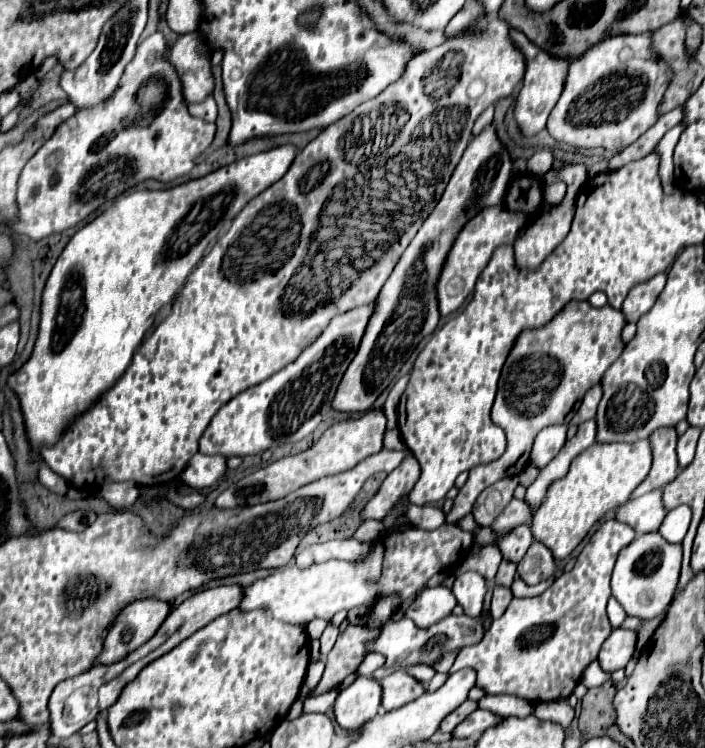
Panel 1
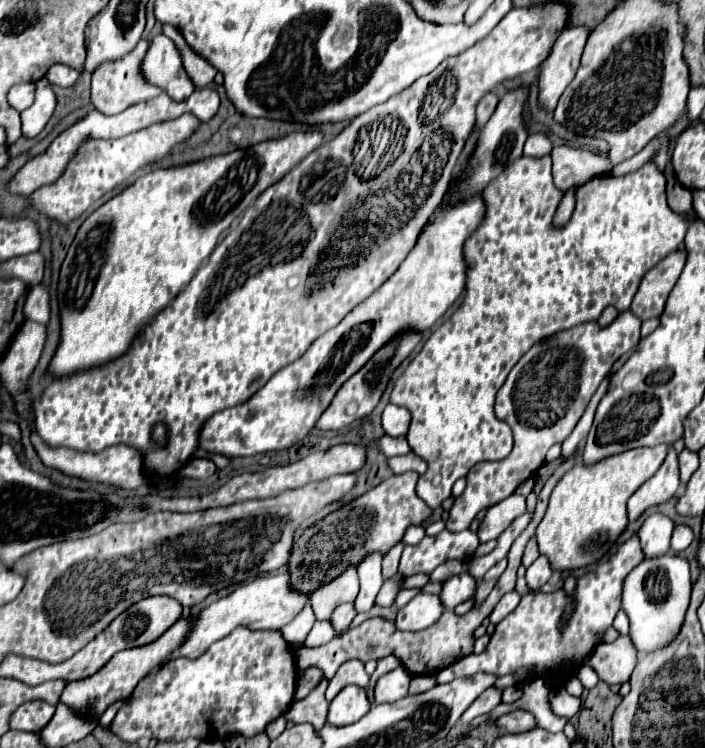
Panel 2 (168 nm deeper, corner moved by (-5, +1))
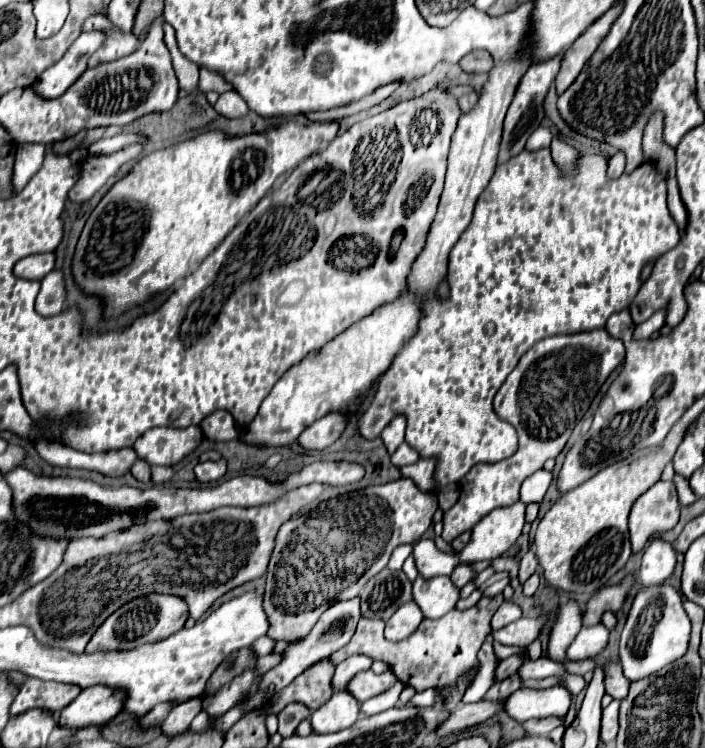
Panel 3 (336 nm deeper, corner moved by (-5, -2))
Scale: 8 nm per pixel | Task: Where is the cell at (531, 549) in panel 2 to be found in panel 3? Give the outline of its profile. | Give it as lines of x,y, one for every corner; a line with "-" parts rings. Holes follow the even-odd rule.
528,550
520,560
520,570
518,570
520,584
524,584
528,580
528,576
536,570
536,566
538,566
538,562
536,562
536,556
534,556
534,550

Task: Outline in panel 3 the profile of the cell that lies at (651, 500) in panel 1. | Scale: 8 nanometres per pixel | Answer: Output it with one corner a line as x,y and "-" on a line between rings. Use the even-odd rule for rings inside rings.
656,536
644,548
642,566
640,566
640,584
660,584
666,582
668,576
674,572
676,566
676,552
668,540

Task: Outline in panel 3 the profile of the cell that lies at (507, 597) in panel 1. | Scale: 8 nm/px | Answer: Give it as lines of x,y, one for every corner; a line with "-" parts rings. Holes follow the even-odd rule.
504,602
504,604
496,610
496,614
494,614
494,618
492,618
492,628
494,628
494,630
504,628
504,626
508,626
510,622
518,620
520,616
522,616
520,606
516,606
514,602

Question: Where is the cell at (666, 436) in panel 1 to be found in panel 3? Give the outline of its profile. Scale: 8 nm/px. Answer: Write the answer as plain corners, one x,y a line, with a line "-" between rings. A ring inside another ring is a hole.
658,480
632,506
630,512
630,542
632,552
646,546
652,536
672,530
680,518
680,502
674,482

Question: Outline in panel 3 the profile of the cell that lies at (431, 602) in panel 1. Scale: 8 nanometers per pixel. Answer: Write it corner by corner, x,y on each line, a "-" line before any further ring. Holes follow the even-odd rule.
408,602
408,604
400,606
400,610
396,610
390,620
386,620
386,632
384,632
384,636
388,640
392,640
392,642
404,640
412,632
418,630
422,620
424,620
424,614
422,614
420,606
416,602

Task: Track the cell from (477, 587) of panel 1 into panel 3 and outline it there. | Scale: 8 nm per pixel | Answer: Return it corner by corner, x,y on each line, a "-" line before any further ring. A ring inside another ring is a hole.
418,576
414,580
414,602
420,604
424,618
440,618
456,608
460,600
460,588
452,582
450,576
436,576
424,580

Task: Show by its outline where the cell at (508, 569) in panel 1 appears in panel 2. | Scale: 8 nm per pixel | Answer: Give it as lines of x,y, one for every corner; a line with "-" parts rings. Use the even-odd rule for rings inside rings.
566,467
556,469
552,473
552,477
544,483
544,487
542,487
542,491
538,495
536,513
532,515
530,525
526,527
526,531
522,531
522,535
516,537
514,545
508,551
508,567
506,567
506,571
502,573
502,577
498,579
498,585
492,589
492,593
486,597
486,601
480,607
472,607
466,615
456,615
454,611
444,611
434,625
430,625
424,631
416,631
416,633
396,631
394,623
388,621
388,619
384,619
384,617
366,619
358,627
348,629
342,637
336,637
336,639
332,639
326,645
320,645
320,647
314,647
314,649
296,649
296,669
298,671
304,671
304,669
310,669
310,667
318,667
324,673
324,677
330,679
344,661
360,659
360,661
366,663
370,659
382,659
382,657
394,655
394,657
400,659
400,663
408,671
408,675
416,677
416,675
432,675
432,673
438,673
440,669
446,669
448,665
452,665
454,661
462,659
464,655
468,657
472,653
472,649
474,649
474,629
480,627
482,621
492,613
492,609
500,601
500,597
504,593
508,593
508,591
514,589
514,585
516,585
516,569
520,567
520,559
522,559
522,551
526,547
526,541
534,537
534,531
536,531
540,519
544,517
544,511
546,511
546,505
548,505
548,497
552,493
552,489
556,487
556,483
560,481
560,477
564,475
564,469

